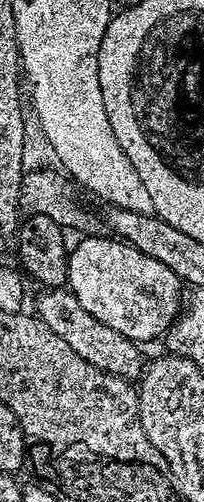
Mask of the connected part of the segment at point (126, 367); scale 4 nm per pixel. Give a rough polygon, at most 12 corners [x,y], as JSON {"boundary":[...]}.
{"boundary":[[69,288],[42,291],[36,315],[80,359],[131,383],[141,348],[80,307]]}

